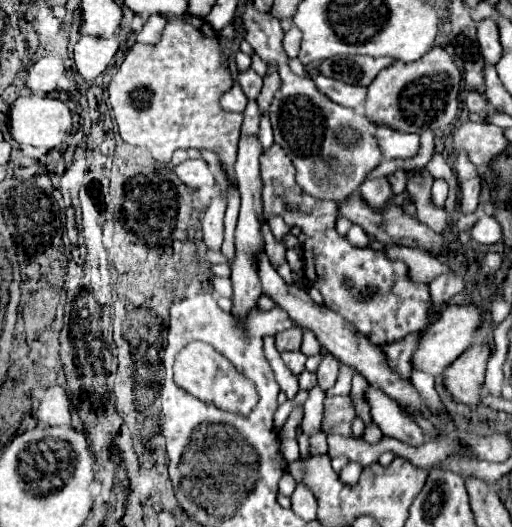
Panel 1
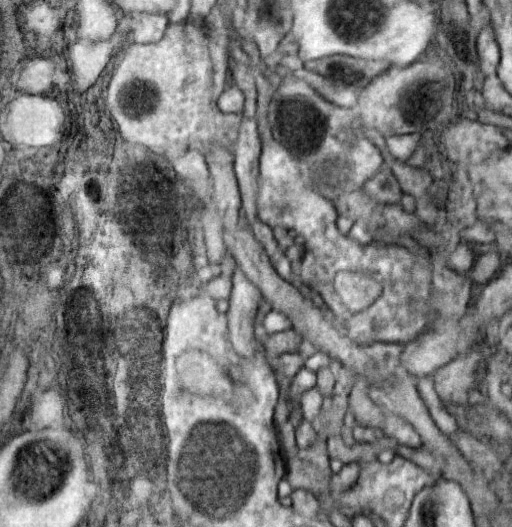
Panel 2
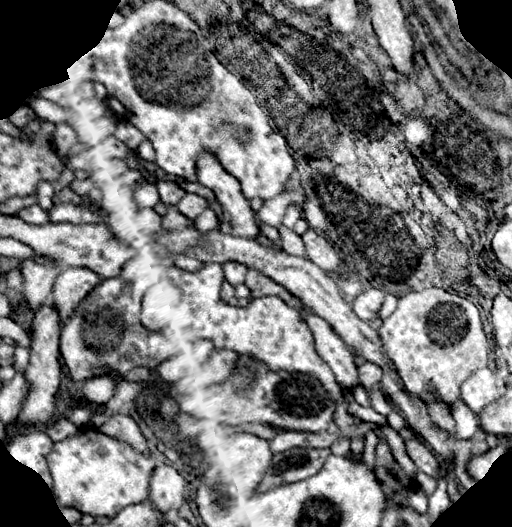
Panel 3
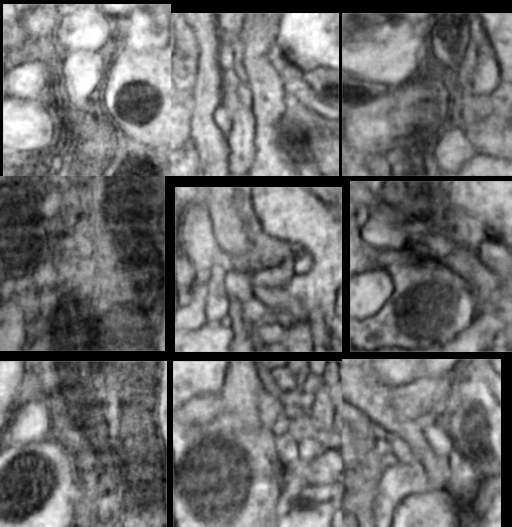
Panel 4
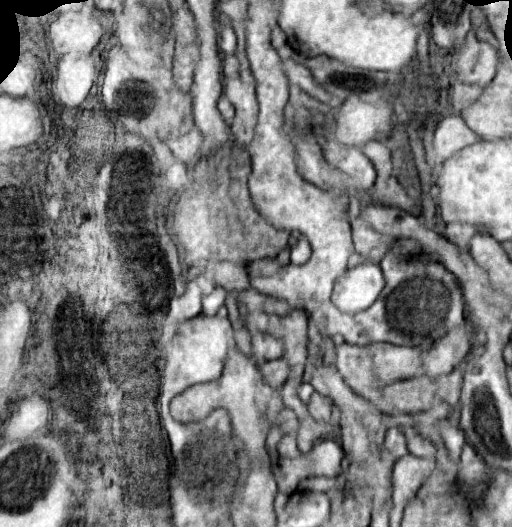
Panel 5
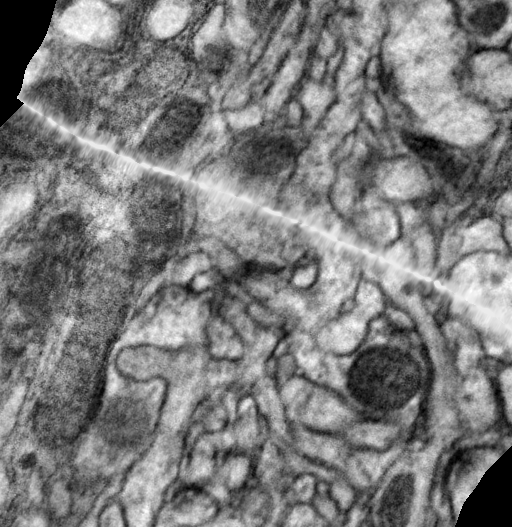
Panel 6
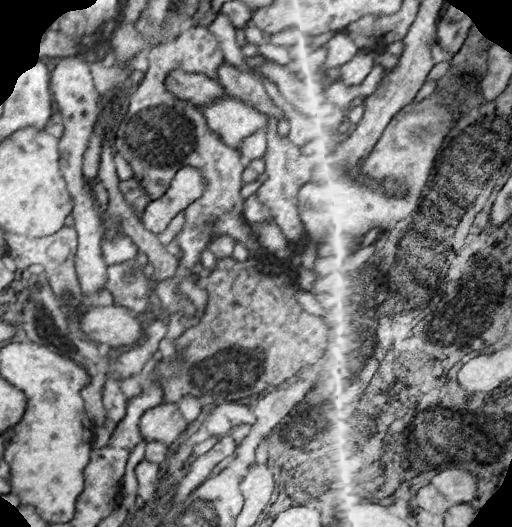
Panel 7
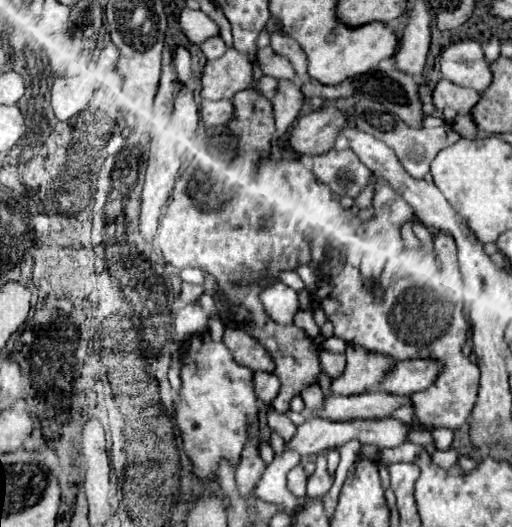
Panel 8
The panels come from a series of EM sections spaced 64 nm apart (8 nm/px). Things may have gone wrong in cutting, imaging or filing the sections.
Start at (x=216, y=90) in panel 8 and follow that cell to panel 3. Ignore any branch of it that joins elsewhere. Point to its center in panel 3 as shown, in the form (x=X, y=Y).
(x=340, y=361)

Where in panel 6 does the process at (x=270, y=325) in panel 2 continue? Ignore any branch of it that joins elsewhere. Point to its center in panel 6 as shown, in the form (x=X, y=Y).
(x=230, y=308)

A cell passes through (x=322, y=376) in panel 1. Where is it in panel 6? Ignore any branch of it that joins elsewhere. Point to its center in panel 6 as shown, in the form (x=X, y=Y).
(x=247, y=430)

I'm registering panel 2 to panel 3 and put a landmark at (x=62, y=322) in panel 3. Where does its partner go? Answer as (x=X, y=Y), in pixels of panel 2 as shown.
(x=447, y=334)

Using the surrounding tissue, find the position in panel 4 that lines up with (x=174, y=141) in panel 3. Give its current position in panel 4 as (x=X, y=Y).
(x=255, y=415)

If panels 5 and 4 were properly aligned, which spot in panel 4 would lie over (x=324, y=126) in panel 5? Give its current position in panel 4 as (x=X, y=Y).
(x=321, y=139)

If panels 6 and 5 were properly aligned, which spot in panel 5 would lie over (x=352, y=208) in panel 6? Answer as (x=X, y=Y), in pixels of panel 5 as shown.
(x=321, y=171)

